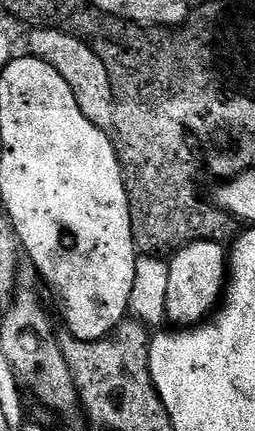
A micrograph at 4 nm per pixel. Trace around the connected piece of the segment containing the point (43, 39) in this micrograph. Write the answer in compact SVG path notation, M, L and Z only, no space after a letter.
M32 28L28 34L27 53L31 57L42 60L70 84L70 92L74 92L74 100L78 100L78 108L82 108L82 116L90 120L100 130L111 131L114 127L114 92L110 88L110 76L106 76L106 64L98 60L94 48L82 44L78 36L70 36L61 30Z

